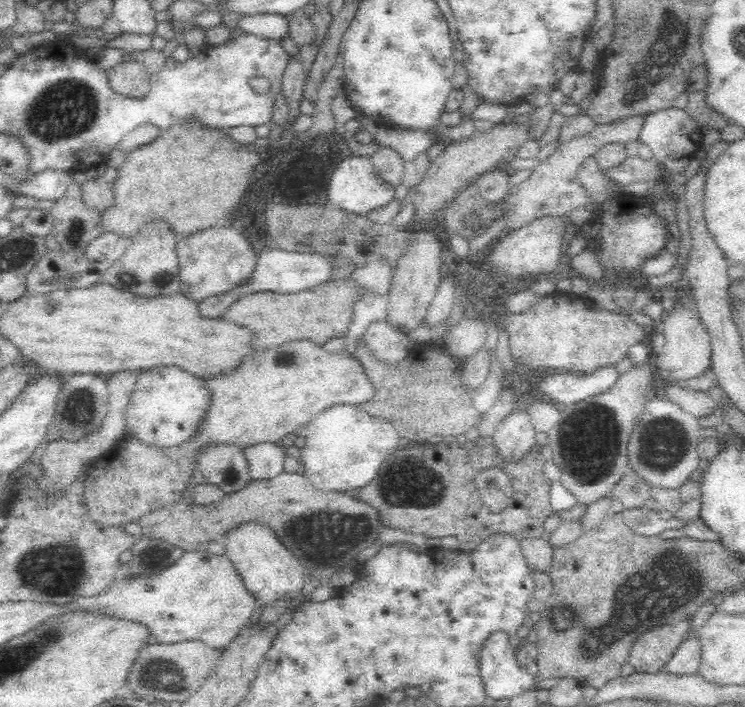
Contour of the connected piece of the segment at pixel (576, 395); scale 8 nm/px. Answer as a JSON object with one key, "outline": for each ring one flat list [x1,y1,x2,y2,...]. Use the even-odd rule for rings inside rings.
{"outline":[[607,363,586,375,545,373,544,379,535,386,547,394,550,401,563,407,610,390,621,375,616,365]]}

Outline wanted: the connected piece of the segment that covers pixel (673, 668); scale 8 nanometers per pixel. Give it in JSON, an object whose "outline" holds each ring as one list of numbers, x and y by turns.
{"outline":[[690,637,683,640,672,656,660,666,660,672,678,677,691,675,697,672,698,666,698,641]]}

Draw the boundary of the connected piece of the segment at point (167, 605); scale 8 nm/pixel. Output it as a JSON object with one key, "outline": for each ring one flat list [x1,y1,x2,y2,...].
{"outline":[[208,549,186,551,174,566,162,570,152,578,146,576,128,582,118,582,102,596,77,598,76,602,71,602,69,610,78,606,105,606,105,610,109,610,110,614,126,614,128,619,142,620,150,630,154,630,154,636,158,636,162,642,174,644,184,640,204,640,206,644,218,646,220,650,234,638,234,634,241,632,252,618,254,610,260,606,259,599,249,591,245,579,242,578,240,570,234,567,234,563,224,554,212,554]]}

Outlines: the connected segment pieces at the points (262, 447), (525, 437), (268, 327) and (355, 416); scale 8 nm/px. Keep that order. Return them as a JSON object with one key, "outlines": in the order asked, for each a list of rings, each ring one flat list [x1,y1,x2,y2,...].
{"outlines":[[[264,442,247,446,246,458,249,459,252,479,275,478,284,472,286,449,279,442]],[[522,410,509,414,495,428,493,437,502,458,520,458,537,442,534,440,535,428,532,428,530,416]],[[353,275,340,280,328,280,313,289,298,293,252,292,232,303,224,313,224,318,232,322,250,326,256,331,256,348,272,347,294,340,306,338,327,343,338,336,346,337,354,318,354,304,366,298,366,294,377,294,370,286,360,286]],[[334,406,330,412,324,412,318,418,307,422,305,427,308,434,306,434,305,446,301,448,300,462,305,468,304,474,318,491,352,493,354,489,362,489,376,478,378,468,392,452,396,451,398,440,403,442,390,422,378,416,374,418,372,414,360,410,358,406]]]}

